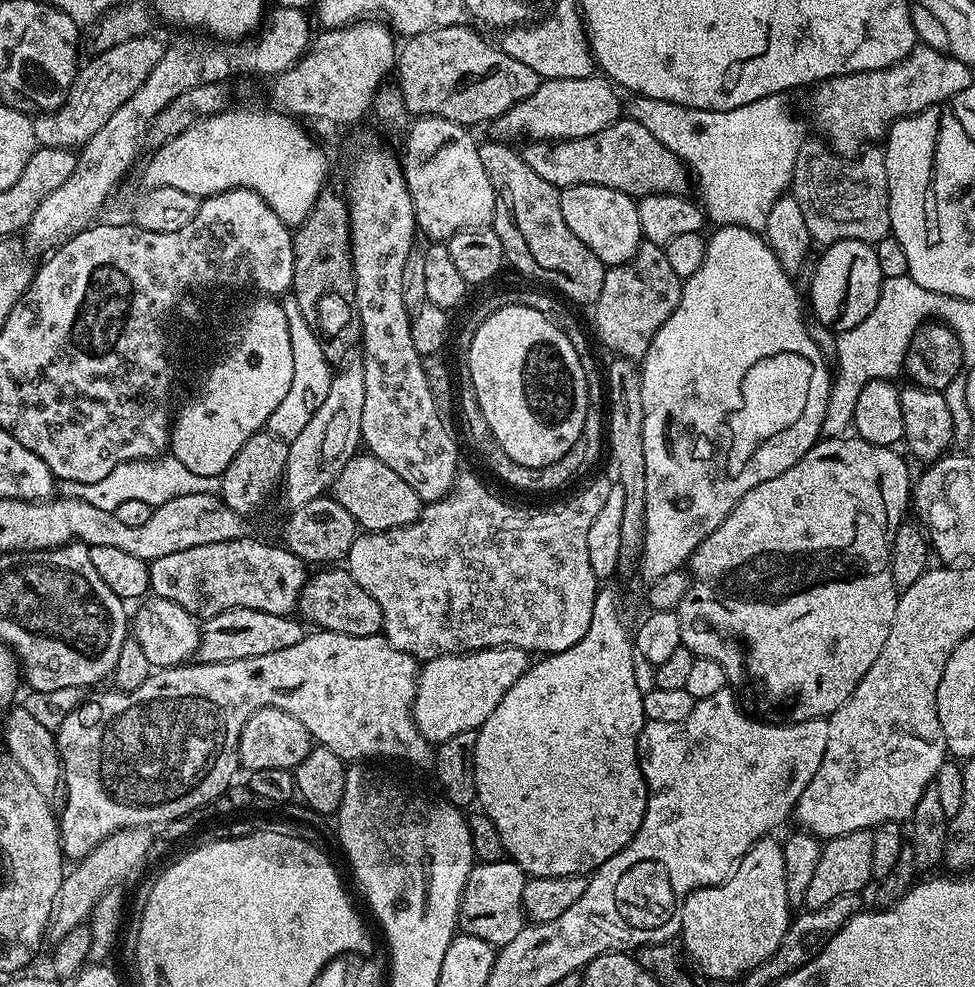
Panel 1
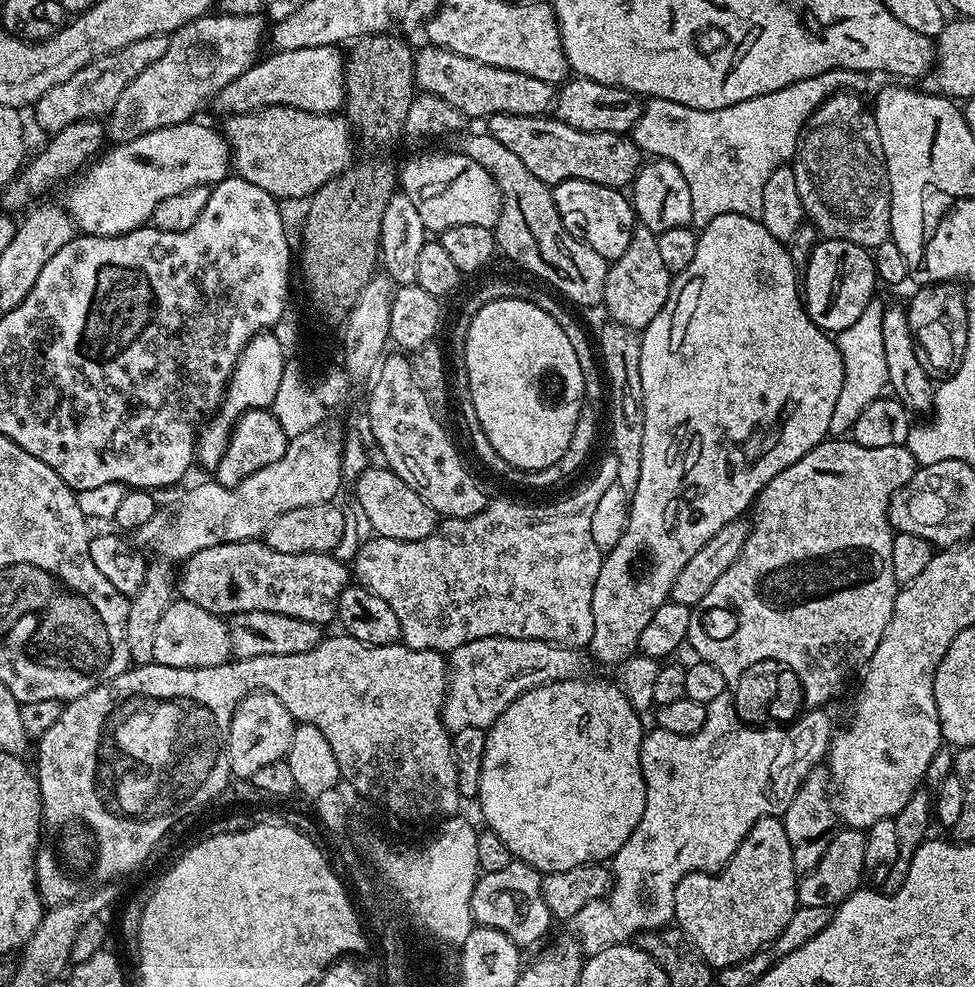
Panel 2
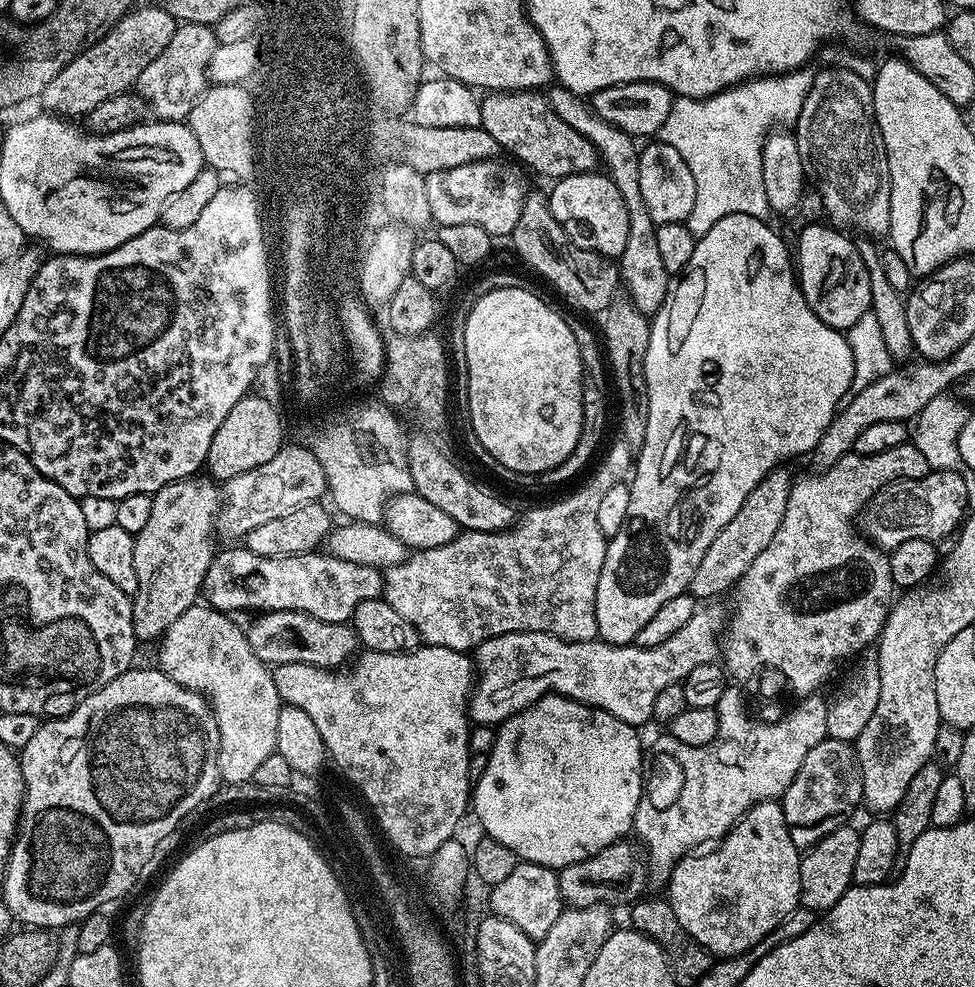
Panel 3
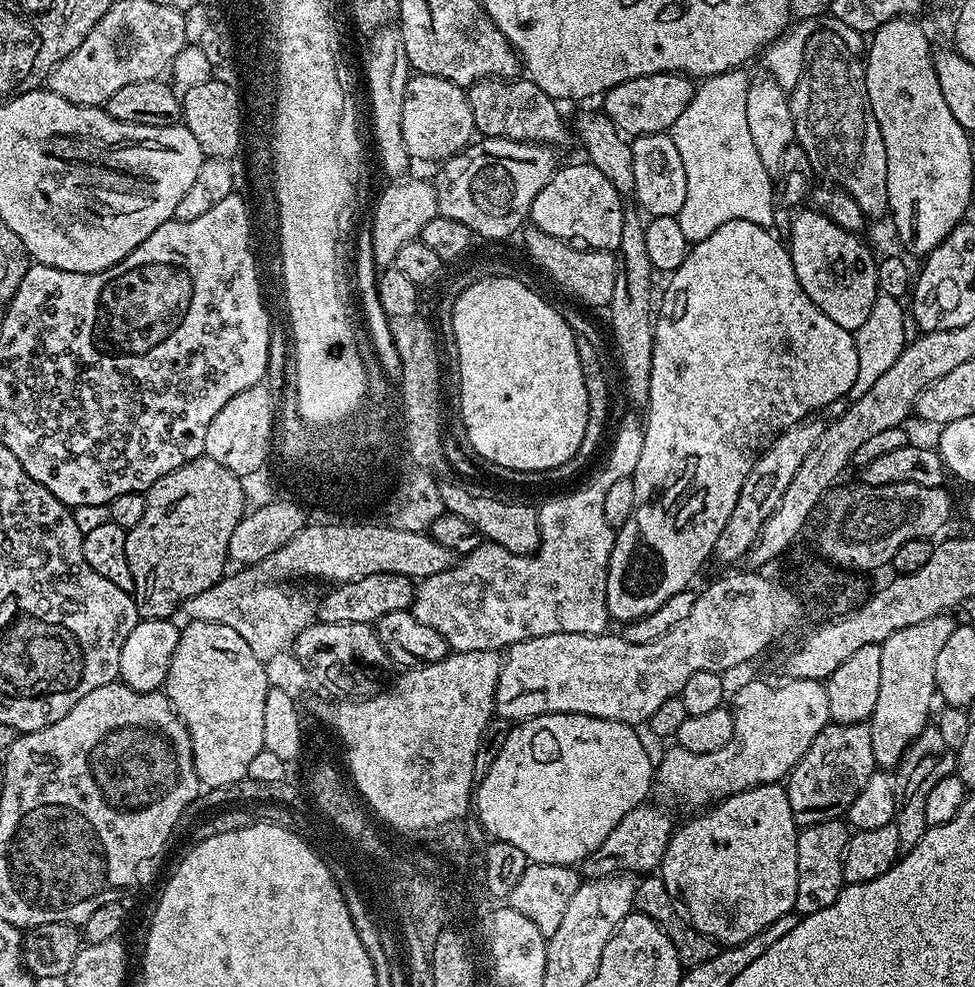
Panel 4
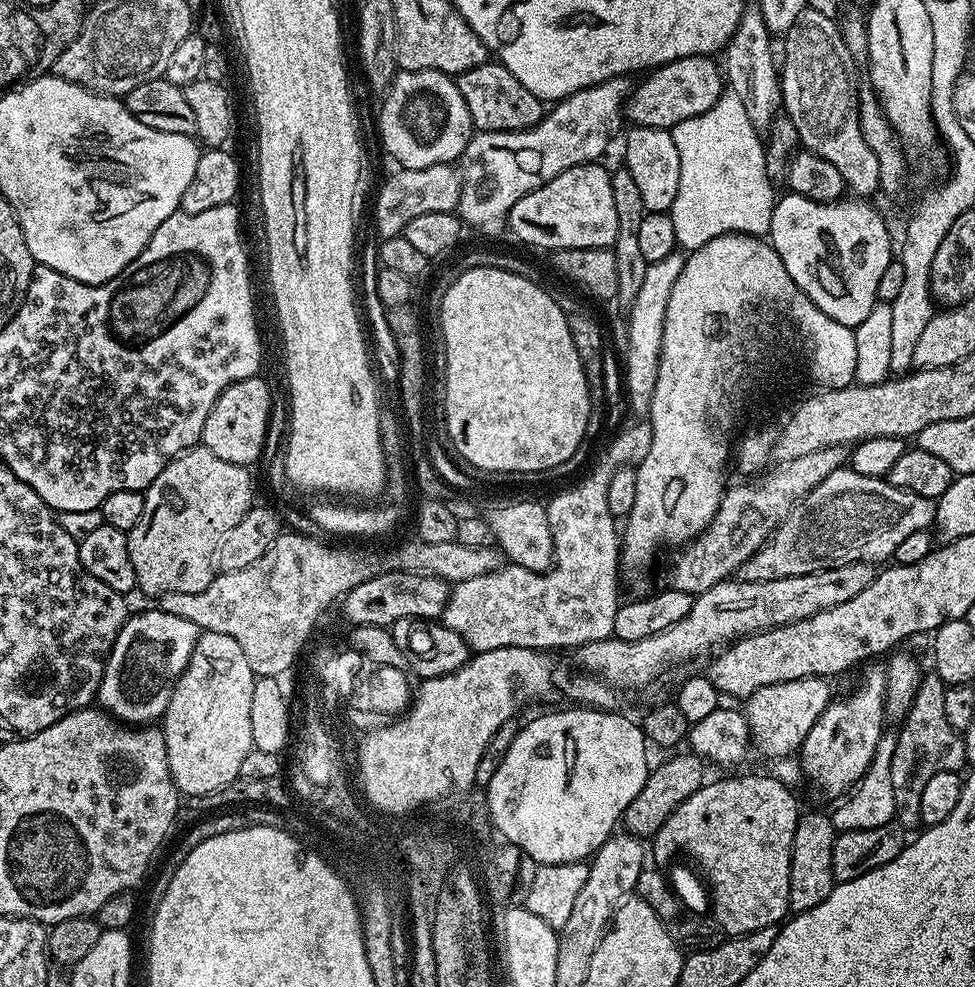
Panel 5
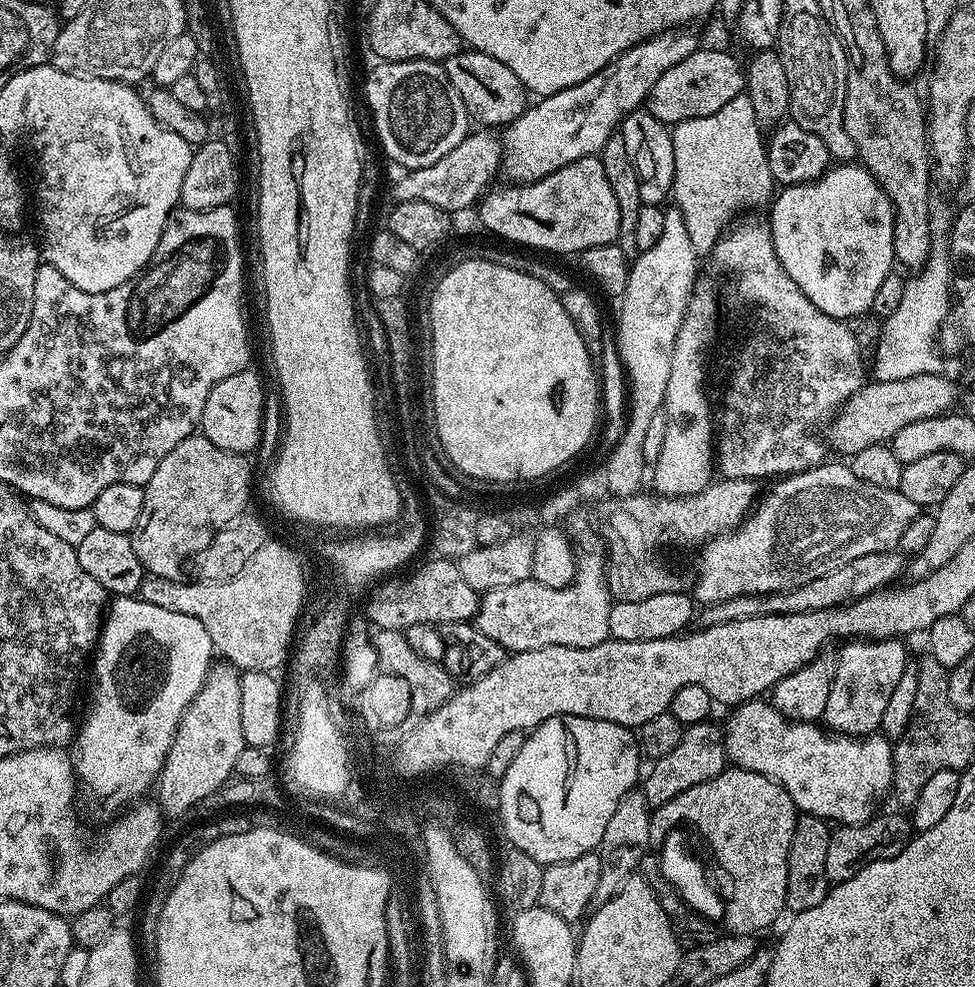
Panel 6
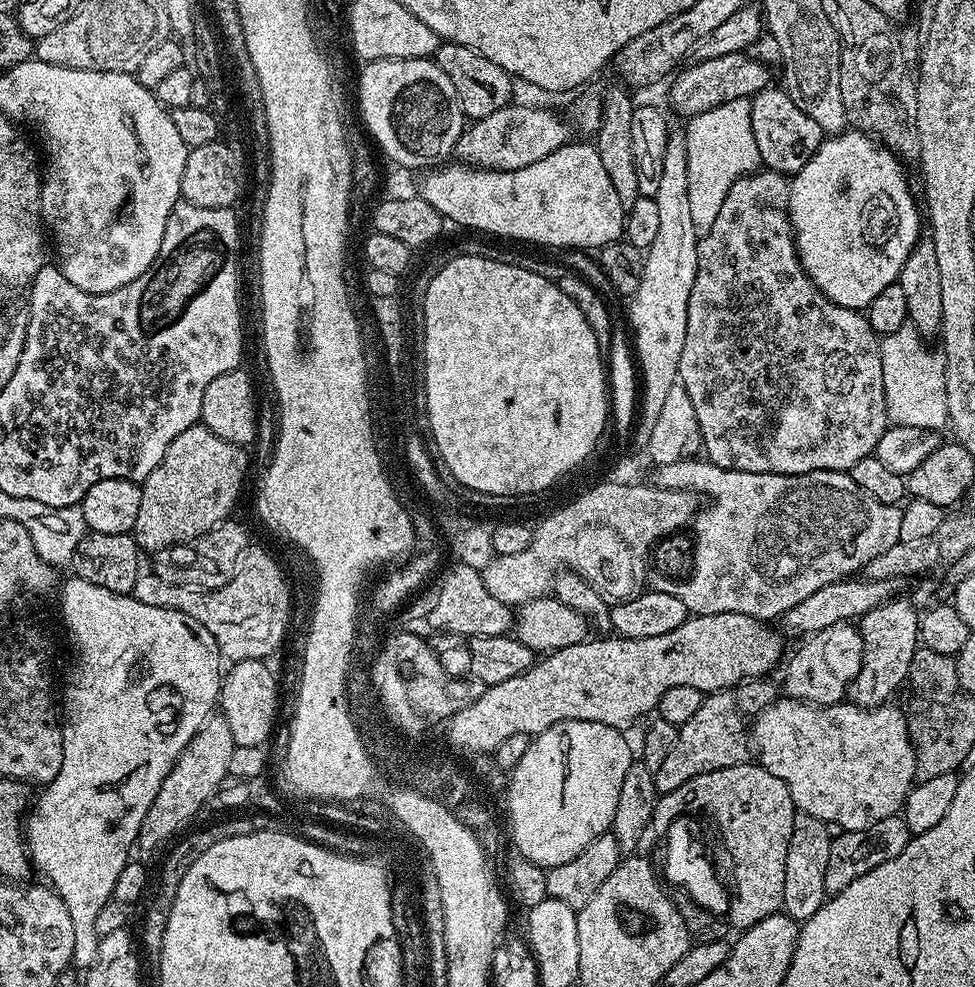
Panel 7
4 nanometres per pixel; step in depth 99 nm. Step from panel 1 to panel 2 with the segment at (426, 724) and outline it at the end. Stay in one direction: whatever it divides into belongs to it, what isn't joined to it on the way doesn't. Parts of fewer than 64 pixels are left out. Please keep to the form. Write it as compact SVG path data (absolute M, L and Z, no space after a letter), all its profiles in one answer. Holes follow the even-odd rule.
M491 636L466 642L447 657L448 692L444 695L444 725L455 734L467 728L489 729L502 710L524 692L555 680L570 680L580 668L581 653L561 644Z

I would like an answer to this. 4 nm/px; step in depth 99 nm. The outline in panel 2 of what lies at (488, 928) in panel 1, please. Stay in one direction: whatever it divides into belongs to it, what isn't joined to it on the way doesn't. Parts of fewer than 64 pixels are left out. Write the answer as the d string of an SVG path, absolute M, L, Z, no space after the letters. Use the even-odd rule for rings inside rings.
M513 859L512 864L502 870L483 873L477 879L472 895L473 921L481 928L502 930L506 938L518 945L538 943L554 924L546 898L542 898L543 881L542 873L518 859Z

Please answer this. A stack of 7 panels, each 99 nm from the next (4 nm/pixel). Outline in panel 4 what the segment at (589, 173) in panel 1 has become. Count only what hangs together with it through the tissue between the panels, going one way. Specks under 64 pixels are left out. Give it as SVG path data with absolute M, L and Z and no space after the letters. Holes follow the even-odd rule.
M480 80L477 84L467 85L466 93L473 114L473 126L481 137L557 146L567 138L568 132L570 136L569 125L567 128L560 117L561 105L532 80Z

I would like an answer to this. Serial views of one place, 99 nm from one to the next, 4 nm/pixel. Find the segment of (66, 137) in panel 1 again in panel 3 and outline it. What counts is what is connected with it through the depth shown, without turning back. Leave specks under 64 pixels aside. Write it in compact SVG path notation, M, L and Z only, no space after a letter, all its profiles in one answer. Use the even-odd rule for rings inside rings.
M133 7L96 38L101 40L93 39L60 68L50 82L46 82L46 90L42 90L39 103L44 103L49 113L61 118L87 117L88 112L106 102L106 98L129 91L142 70L146 70L146 66L150 66L150 62L154 62L154 58L158 58L166 46L170 46L170 38L174 38L177 27L178 21L165 8Z

